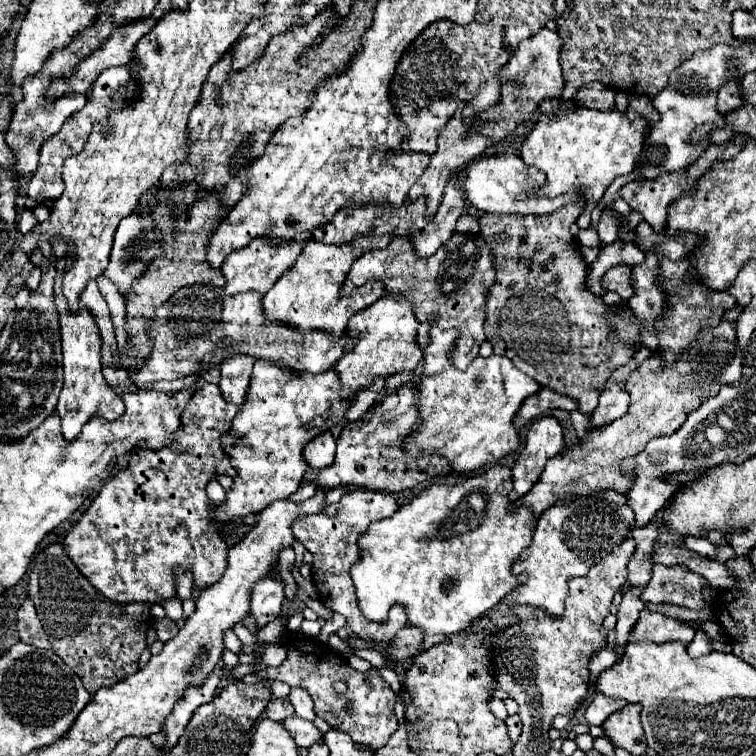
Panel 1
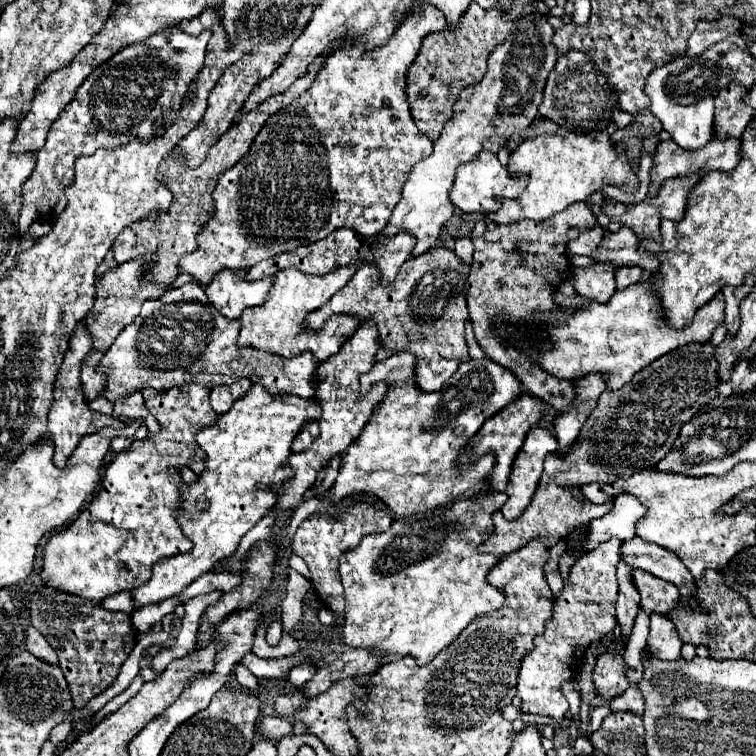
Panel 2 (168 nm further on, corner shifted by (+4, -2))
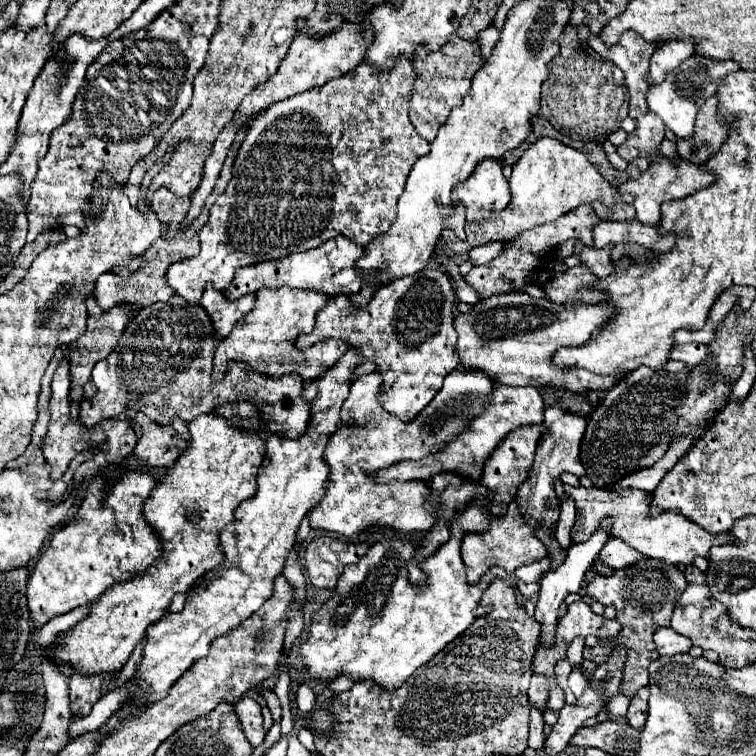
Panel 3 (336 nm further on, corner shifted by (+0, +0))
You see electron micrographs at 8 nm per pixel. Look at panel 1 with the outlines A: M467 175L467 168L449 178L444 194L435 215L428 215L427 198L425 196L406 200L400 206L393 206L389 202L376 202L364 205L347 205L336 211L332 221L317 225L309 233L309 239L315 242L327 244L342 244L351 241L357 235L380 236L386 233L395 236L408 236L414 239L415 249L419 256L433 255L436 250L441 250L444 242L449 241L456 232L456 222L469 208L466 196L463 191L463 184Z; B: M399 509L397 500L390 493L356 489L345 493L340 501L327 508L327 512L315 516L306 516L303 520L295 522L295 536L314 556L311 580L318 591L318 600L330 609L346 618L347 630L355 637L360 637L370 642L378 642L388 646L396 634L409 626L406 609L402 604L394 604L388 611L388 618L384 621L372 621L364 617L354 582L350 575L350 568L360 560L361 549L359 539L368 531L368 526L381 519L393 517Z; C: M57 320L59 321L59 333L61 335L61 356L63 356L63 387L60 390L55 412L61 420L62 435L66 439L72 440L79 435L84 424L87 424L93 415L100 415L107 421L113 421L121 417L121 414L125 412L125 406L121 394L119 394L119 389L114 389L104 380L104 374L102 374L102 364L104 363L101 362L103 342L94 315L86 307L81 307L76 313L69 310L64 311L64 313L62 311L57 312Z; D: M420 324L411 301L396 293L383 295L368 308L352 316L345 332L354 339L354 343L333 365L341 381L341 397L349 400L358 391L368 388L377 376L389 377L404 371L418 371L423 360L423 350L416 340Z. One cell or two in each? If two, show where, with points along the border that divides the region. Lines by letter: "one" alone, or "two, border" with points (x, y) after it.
A: one
B: one
C: one
D: one

